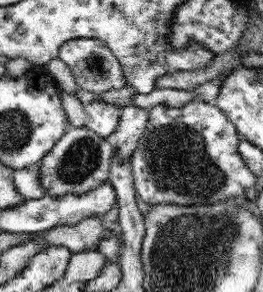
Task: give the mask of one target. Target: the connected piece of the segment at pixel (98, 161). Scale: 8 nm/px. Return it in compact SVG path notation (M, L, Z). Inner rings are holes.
M69 127L51 151L39 161L39 184L45 188L45 196L61 197L63 194L85 194L94 187L107 182L110 161L114 156L113 146L88 127Z

